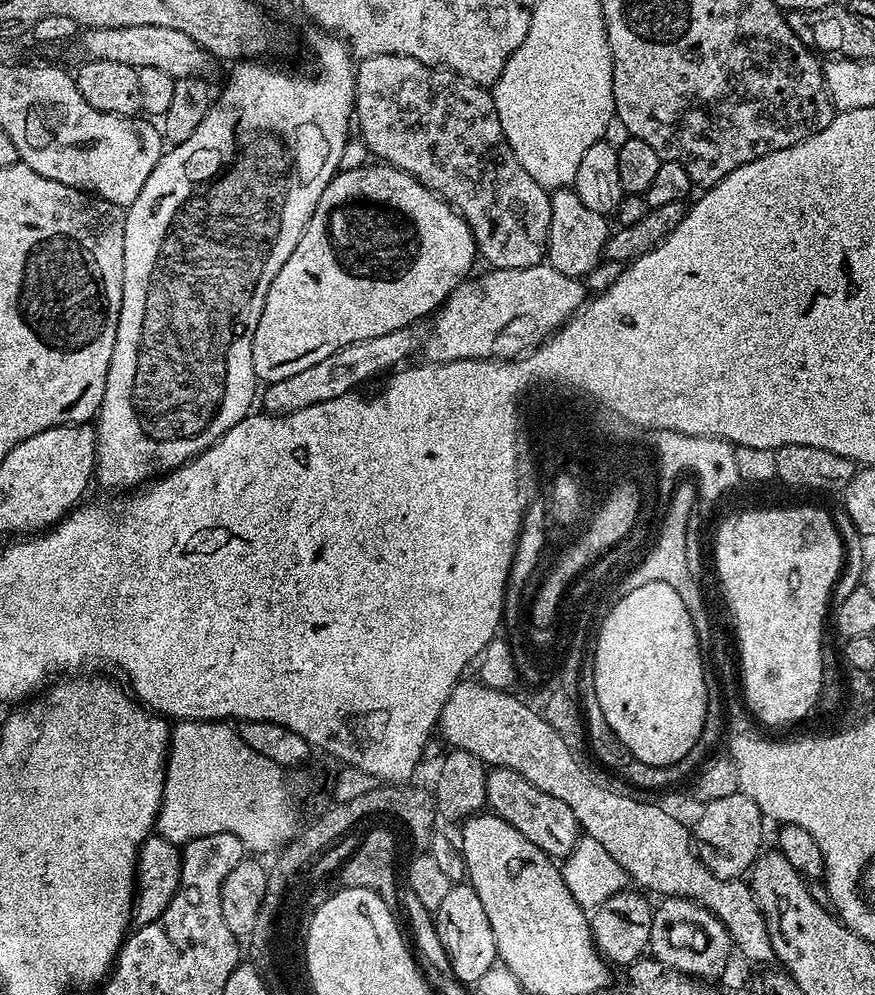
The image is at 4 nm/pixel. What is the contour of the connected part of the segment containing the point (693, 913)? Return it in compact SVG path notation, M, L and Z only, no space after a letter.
M670 896L659 901L652 913L648 948L655 959L666 962L669 968L677 968L693 978L716 978L716 975L728 964L728 955L733 955L734 945L726 926L710 910L698 902L687 900L685 896Z

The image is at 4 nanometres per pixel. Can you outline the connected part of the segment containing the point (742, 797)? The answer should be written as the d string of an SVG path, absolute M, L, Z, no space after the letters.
M741 792L705 803L702 816L694 827L694 846L700 860L723 880L743 877L762 848L762 819L764 813L757 803Z

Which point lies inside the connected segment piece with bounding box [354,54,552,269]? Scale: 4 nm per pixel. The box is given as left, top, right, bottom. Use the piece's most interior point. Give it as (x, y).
(443, 130)

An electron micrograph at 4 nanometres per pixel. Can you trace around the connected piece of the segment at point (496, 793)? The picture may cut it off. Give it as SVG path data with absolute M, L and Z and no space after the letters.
M493 767L489 771L486 778L486 804L495 815L510 822L510 826L514 826L514 830L518 830L522 838L530 838L530 842L534 842L538 850L553 858L571 857L577 842L582 839L580 823L574 818L574 810L570 810L566 802L554 798L554 794L538 790L538 786L509 768Z

